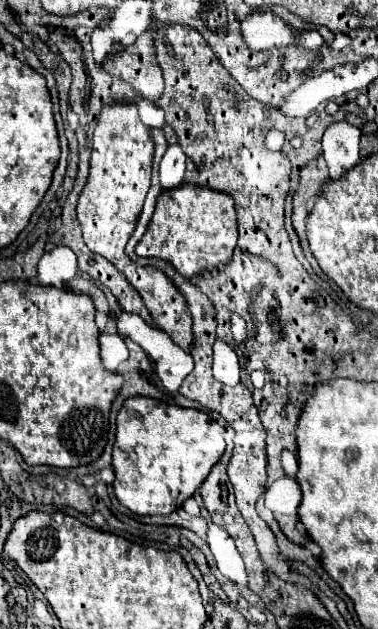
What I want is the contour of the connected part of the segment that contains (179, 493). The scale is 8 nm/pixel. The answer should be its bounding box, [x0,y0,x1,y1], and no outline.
[112,395,226,515]

